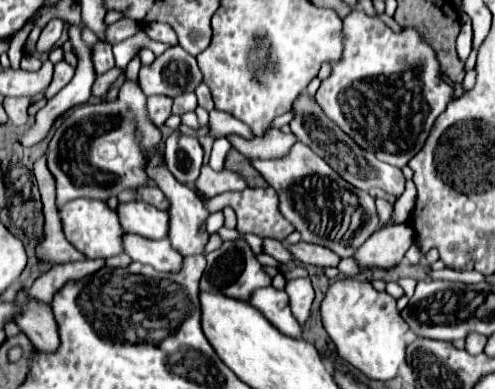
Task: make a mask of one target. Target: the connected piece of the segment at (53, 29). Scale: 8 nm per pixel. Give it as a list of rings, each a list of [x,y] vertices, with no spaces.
[[[52,19],[52,21],[42,29],[42,33],[40,33],[38,41],[36,41],[36,51],[38,51],[38,53],[50,51],[50,49],[56,45],[56,41],[60,39],[60,35],[62,35],[62,21],[60,21],[60,19]]]

